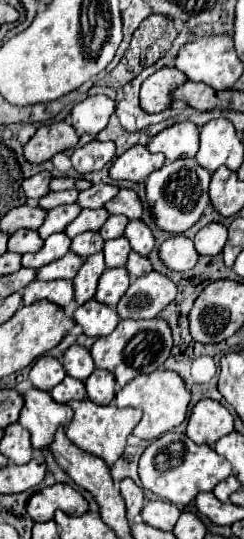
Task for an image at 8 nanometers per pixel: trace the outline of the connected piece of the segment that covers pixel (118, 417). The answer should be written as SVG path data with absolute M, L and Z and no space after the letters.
M81 400L81 402L71 402L69 404L73 408L73 420L67 424L65 434L67 438L79 446L81 450L95 454L99 458L103 458L109 466L115 464L115 460L123 454L125 450L125 440L131 434L131 430L137 426L137 422L141 420L141 410L137 408L119 408L115 404L109 406L95 406L91 400Z

